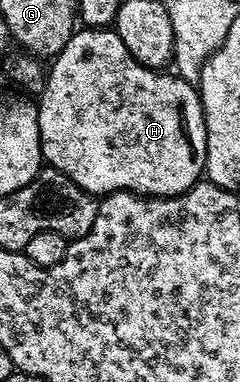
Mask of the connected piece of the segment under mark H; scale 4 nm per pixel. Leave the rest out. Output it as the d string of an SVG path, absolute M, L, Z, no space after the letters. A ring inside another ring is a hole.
M80 27L71 33L69 42L50 64L41 84L43 93L37 96L41 150L50 167L61 170L96 198L112 192L166 198L179 196L200 183L207 167L207 127L196 85L137 62L110 27Z

